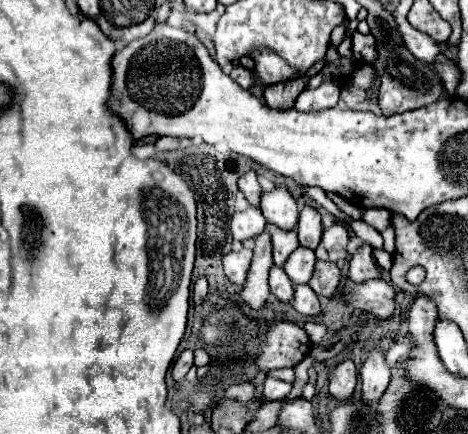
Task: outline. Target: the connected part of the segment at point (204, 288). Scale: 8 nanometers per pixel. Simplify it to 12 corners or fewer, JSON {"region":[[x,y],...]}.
{"region":[[206,277],[194,283],[192,299],[200,305],[208,295]]}

